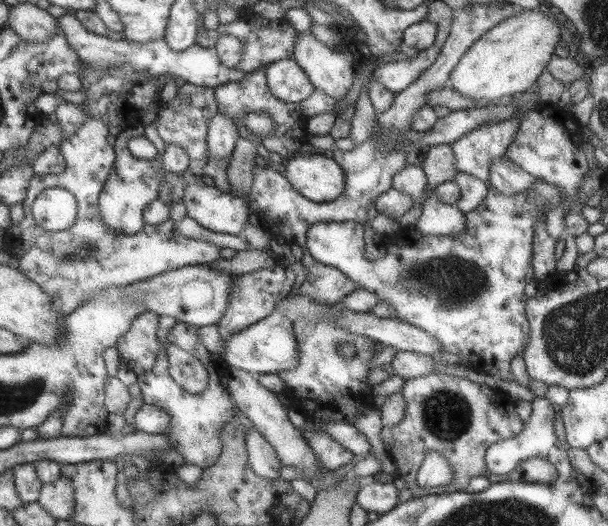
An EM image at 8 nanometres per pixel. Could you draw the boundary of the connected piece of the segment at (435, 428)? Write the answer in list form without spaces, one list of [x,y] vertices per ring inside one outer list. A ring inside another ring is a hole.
[[[436,373],[415,377],[405,382],[400,393],[406,402],[405,417],[400,424],[394,427],[384,426],[380,435],[391,459],[395,461],[395,465],[399,469],[397,477],[406,481],[407,488],[411,490],[415,498],[452,493],[454,490],[466,492],[471,478],[479,477],[479,475],[491,479],[494,474],[485,465],[485,451],[493,443],[513,438],[522,433],[524,429],[524,421],[516,413],[515,399],[508,395],[507,391],[479,385],[479,383],[473,383],[472,380],[463,377]],[[429,451],[437,451],[451,462],[456,483],[451,481],[449,485],[439,487],[421,487],[417,484],[417,473]]]

